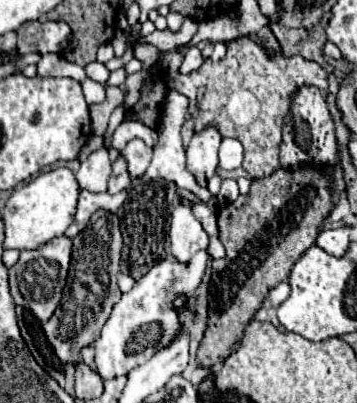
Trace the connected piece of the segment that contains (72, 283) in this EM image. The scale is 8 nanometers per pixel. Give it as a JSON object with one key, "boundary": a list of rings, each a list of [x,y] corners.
{"boundary":[[[96,211],[88,227],[80,233],[80,241],[74,241],[70,273],[66,279],[66,287],[62,293],[62,301],[58,311],[44,323],[46,337],[54,347],[54,353],[62,363],[78,363],[80,349],[90,345],[102,325],[106,323],[114,303],[118,303],[122,291],[116,285],[116,277],[120,271],[120,251],[122,251],[122,233],[120,233],[120,219],[112,211]]]}

